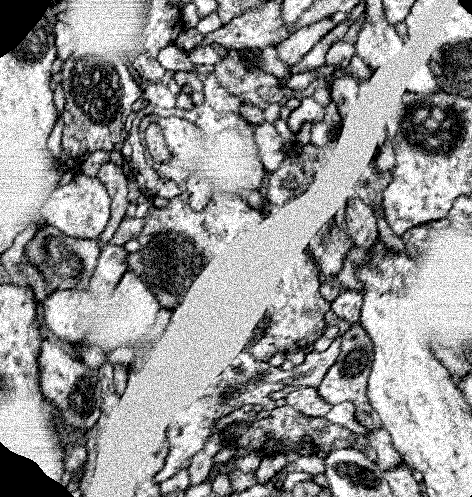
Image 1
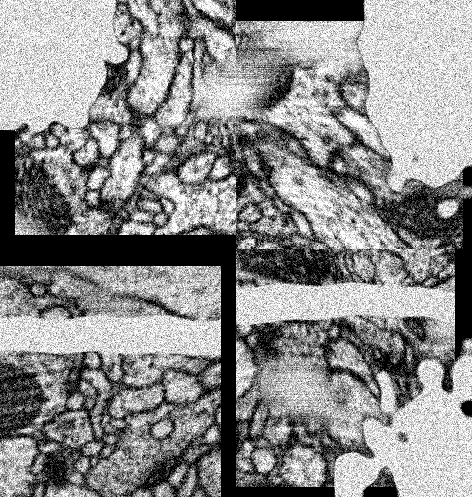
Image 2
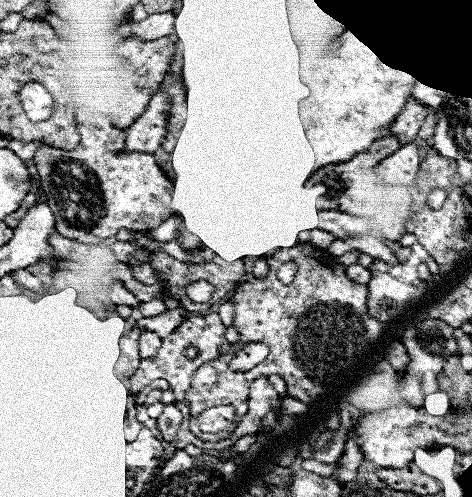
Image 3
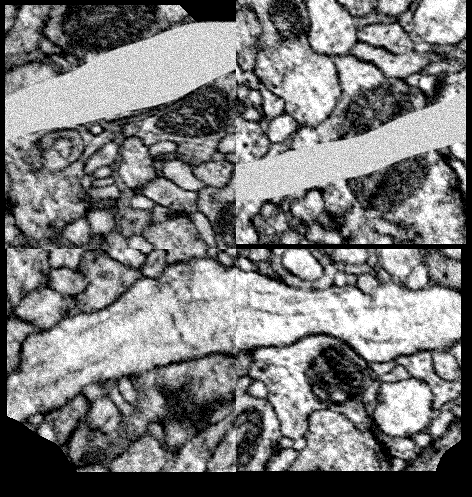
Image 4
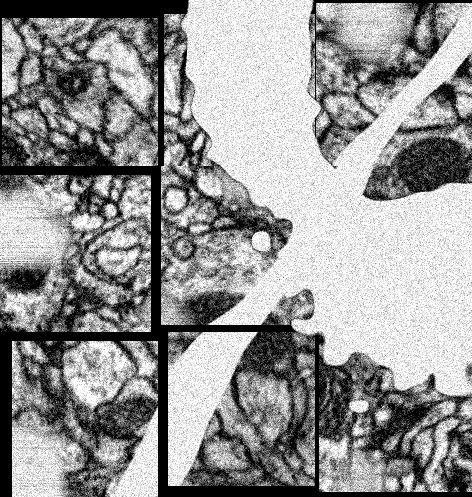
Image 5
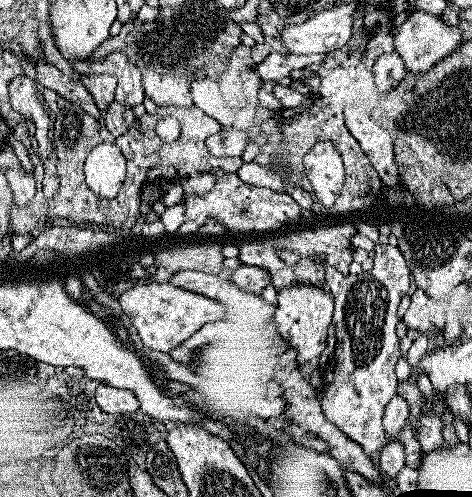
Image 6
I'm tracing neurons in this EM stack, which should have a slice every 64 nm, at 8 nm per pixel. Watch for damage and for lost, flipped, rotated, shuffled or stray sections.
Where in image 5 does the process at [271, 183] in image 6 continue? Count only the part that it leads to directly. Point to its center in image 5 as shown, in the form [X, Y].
[183, 168]

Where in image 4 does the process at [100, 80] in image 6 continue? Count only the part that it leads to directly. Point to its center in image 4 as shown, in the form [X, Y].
[214, 174]

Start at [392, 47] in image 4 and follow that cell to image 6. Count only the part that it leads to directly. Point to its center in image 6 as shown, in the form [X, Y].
[254, 279]

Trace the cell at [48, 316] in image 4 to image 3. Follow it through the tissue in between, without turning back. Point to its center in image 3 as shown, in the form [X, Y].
[405, 128]

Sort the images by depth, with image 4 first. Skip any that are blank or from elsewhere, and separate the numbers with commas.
4, 2, 3, 1, 5, 6

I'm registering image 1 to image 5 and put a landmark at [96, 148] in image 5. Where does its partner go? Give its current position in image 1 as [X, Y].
[210, 34]

